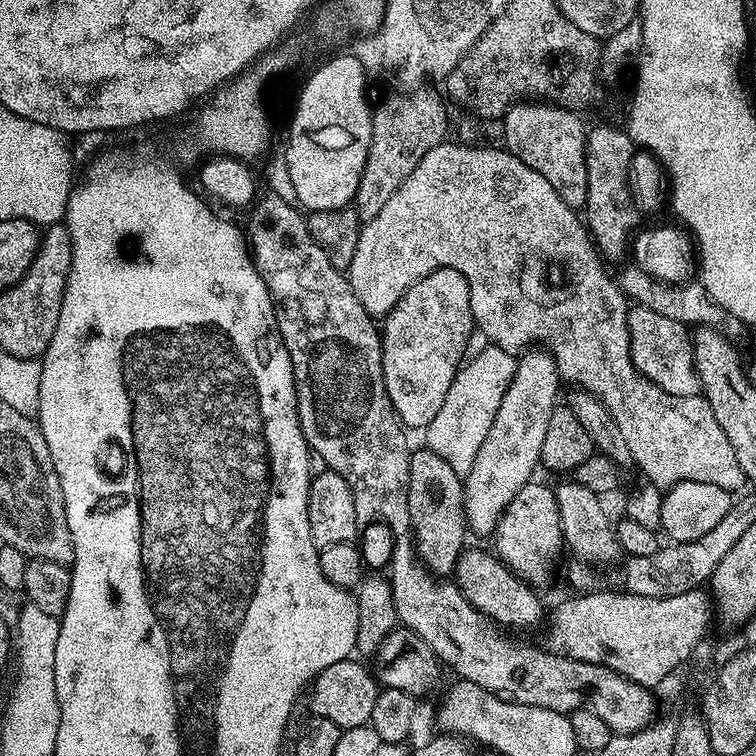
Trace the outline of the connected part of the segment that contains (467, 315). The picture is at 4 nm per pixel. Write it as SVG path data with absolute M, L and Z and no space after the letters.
M439 268L430 273L426 278L419 280L418 283L413 284L412 289L395 304L387 316L383 317L382 370L384 371L384 385L386 386L388 401L392 404L392 410L396 413L397 419L404 425L405 429L413 430L412 428L420 428L420 430L424 430L427 429L430 422L434 422L434 414L438 414L438 409L442 406L442 402L450 390L450 382L454 382L456 371L460 369L461 364L466 359L466 353L469 351L468 339L471 338L472 332L474 336L474 321L472 311L470 310L470 290L468 289L468 283L463 274L453 268Z

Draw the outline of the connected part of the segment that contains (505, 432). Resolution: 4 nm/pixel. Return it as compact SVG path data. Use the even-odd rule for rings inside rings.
M528 350L523 353L516 361L516 369L514 370L514 378L510 382L510 386L506 390L506 394L502 394L502 406L498 406L498 414L494 414L494 422L490 425L490 434L486 434L486 442L482 442L482 450L478 450L478 458L474 458L474 466L470 466L468 475L463 477L464 481L464 519L467 527L472 528L480 536L491 537L495 533L498 522L502 518L502 514L510 506L510 502L516 495L519 494L524 487L530 483L533 479L532 476L538 469L540 464L540 451L542 450L542 438L546 438L546 430L548 429L548 423L552 417L552 409L557 407L558 400L556 400L556 391L562 387L562 381L560 378L560 372L556 369L556 360L552 357L552 353L547 350L541 350L541 352L532 352L536 350Z

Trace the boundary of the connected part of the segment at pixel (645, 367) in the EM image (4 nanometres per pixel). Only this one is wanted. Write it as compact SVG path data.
M641 304L628 309L628 337L632 365L650 382L662 390L679 396L701 395L700 379L694 366L692 337L685 325L666 318L666 314L654 314Z

